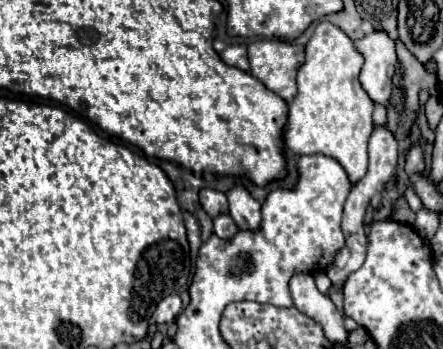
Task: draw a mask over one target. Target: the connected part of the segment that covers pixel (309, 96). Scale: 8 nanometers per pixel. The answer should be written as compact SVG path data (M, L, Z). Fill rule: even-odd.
M319 22L305 46L305 64L297 72L297 96L289 104L283 130L285 148L297 156L323 154L337 160L355 186L367 172L367 140L373 132L373 102L359 84L363 56L341 28Z

